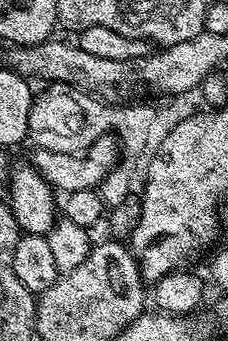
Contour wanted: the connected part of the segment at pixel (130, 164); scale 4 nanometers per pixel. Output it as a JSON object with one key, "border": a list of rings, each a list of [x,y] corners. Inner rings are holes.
{"border":[[[197,87],[195,89],[188,89],[187,92],[181,92],[180,94],[170,95],[161,106],[157,106],[155,104],[135,104],[133,106],[129,104],[123,104],[124,102],[117,103],[117,102],[108,102],[102,99],[99,99],[95,96],[90,96],[87,94],[76,94],[76,93],[69,93],[65,92],[63,88],[49,88],[49,90],[43,94],[38,93],[36,98],[33,101],[32,108],[31,108],[31,116],[28,117],[28,130],[29,130],[29,137],[28,139],[33,143],[38,149],[53,151],[53,152],[67,152],[68,154],[81,154],[84,153],[87,148],[91,146],[97,139],[101,139],[104,136],[110,135],[114,132],[114,135],[118,138],[120,145],[122,146],[121,150],[121,161],[118,161],[117,165],[114,166],[114,171],[112,174],[107,175],[103,181],[101,181],[101,185],[97,188],[98,194],[100,195],[101,199],[105,202],[105,205],[108,209],[113,209],[118,207],[119,204],[123,204],[124,200],[131,197],[136,197],[144,193],[146,188],[146,180],[147,180],[147,173],[151,170],[151,162],[155,158],[155,153],[158,152],[159,146],[163,144],[163,141],[167,140],[167,135],[180,123],[180,121],[187,120],[188,117],[198,114],[206,107],[207,102],[205,102],[205,88],[204,87]]]}

